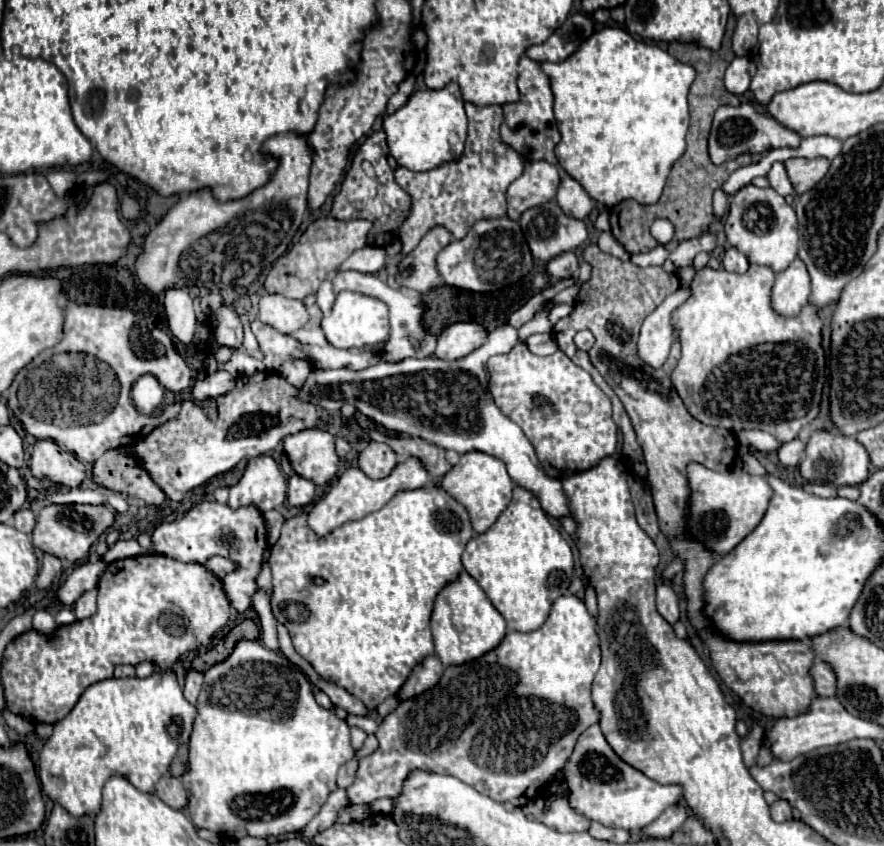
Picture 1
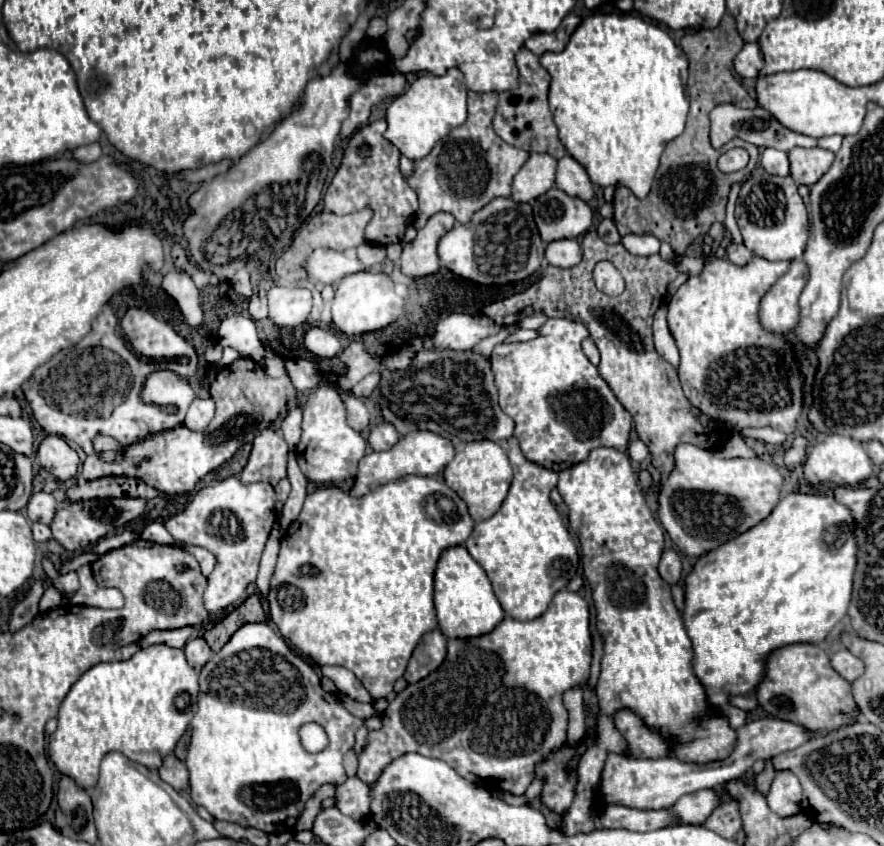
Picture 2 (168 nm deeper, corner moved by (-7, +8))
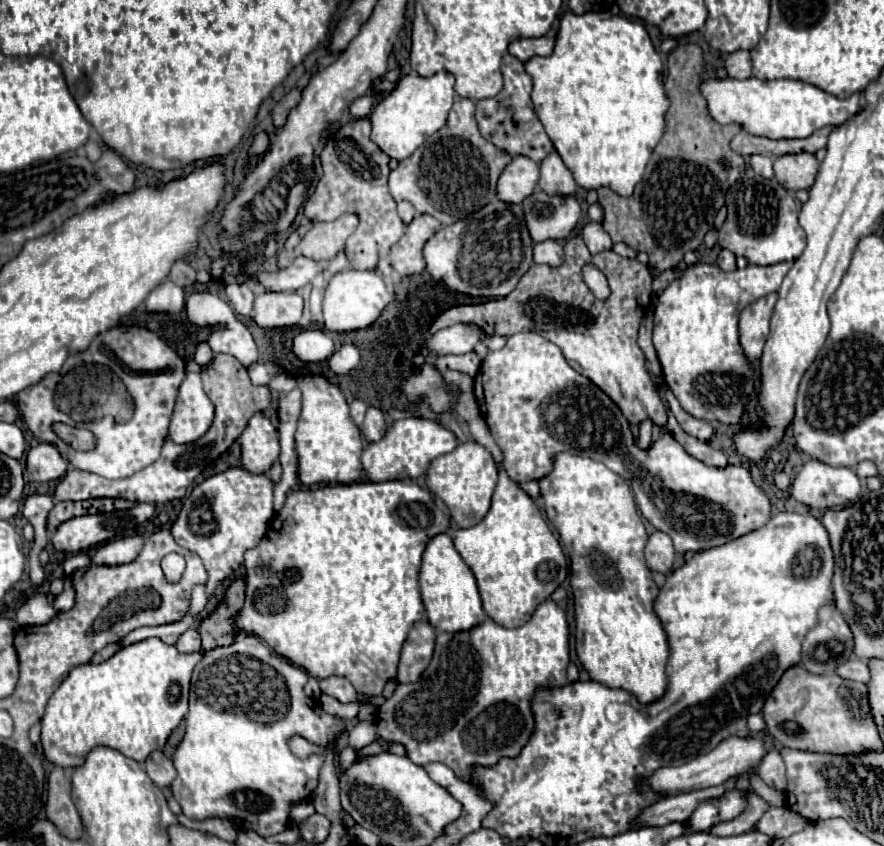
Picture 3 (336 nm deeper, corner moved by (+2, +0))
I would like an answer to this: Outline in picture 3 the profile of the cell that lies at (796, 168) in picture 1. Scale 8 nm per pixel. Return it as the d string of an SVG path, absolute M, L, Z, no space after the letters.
M800 152L800 154L786 154L774 160L774 178L786 190L802 190L814 184L818 172L818 162L814 154Z

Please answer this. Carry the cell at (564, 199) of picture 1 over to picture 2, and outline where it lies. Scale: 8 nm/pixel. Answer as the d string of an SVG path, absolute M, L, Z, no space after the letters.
M569 154L565 158L561 158L557 164L555 186L559 190L563 190L565 194L581 198L585 202L589 202L593 198L593 184L589 180L585 168Z

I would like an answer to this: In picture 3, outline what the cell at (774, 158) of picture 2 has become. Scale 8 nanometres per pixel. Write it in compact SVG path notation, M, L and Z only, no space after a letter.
M754 154L754 156L750 158L750 166L752 166L752 170L754 170L758 176L764 176L764 178L772 178L772 176L774 176L774 172L772 172L772 164L774 164L774 160L768 158L768 156Z

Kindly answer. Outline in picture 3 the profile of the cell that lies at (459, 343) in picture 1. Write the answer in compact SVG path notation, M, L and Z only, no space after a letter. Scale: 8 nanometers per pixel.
M452 324L448 328L438 330L428 342L430 358L438 358L444 354L466 354L472 352L474 344L482 340L482 330L476 324Z

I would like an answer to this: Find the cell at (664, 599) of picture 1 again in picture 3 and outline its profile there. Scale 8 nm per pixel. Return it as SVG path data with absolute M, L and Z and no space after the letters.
M652 532L648 536L648 544L644 548L644 556L646 556L646 564L652 572L662 572L668 574L674 562L674 546L668 534L664 532Z

